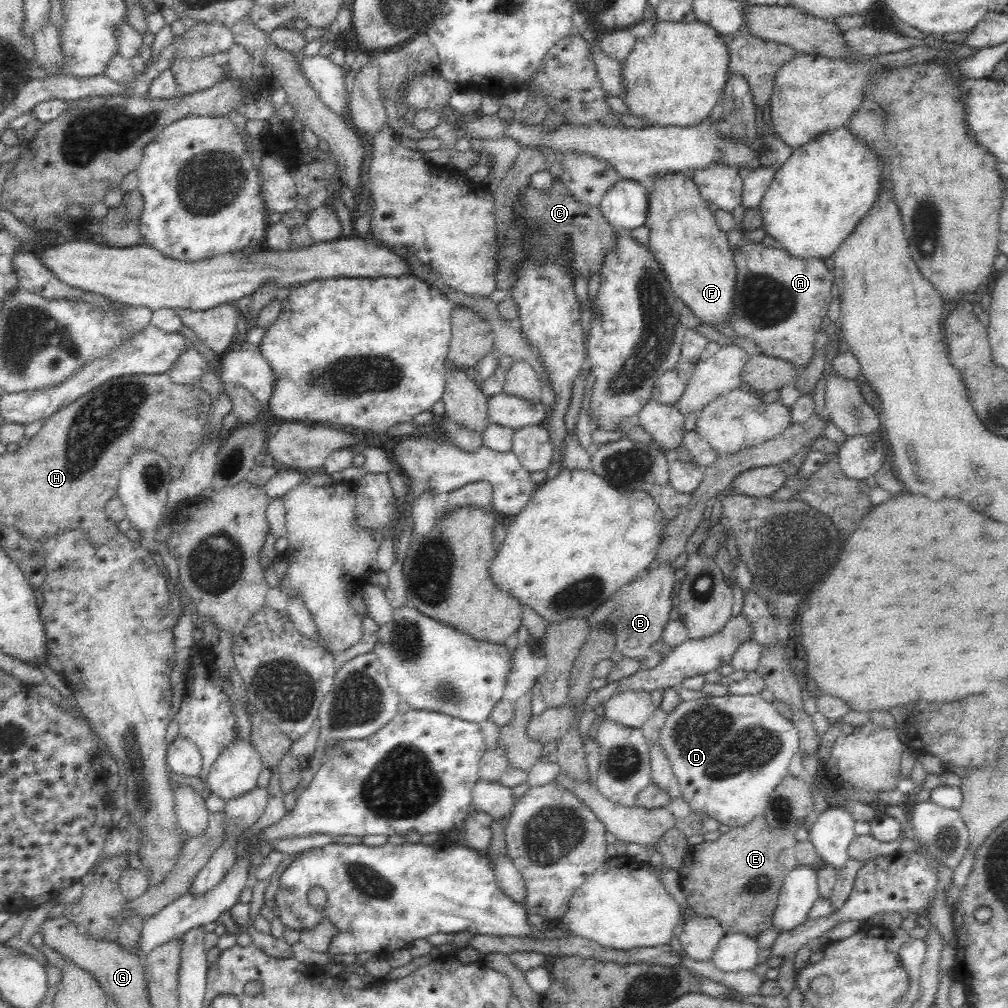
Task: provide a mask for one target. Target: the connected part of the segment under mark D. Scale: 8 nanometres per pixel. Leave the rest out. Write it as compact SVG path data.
M761 695L700 697L683 700L666 714L658 734L658 744L670 762L680 793L692 812L708 816L720 825L742 827L767 810L774 790L789 776L789 764L799 749L799 736L793 722L782 717L772 702Z

